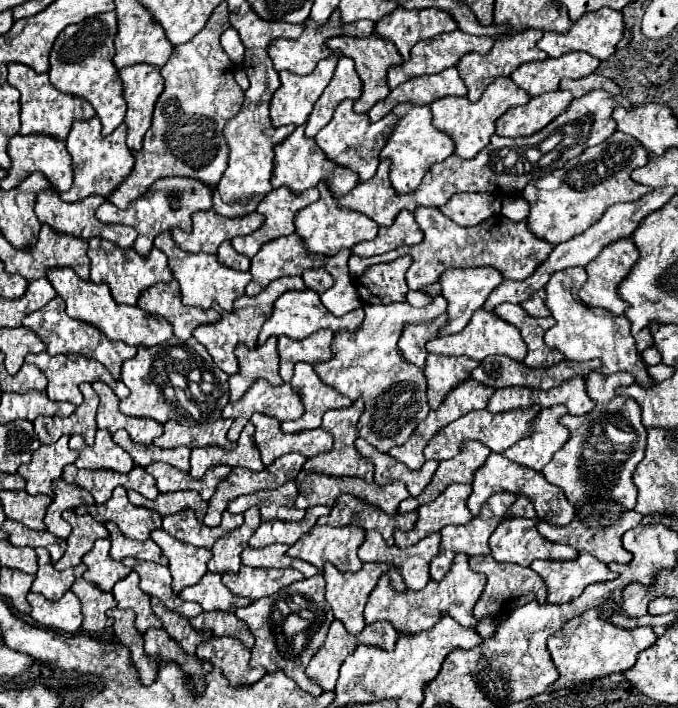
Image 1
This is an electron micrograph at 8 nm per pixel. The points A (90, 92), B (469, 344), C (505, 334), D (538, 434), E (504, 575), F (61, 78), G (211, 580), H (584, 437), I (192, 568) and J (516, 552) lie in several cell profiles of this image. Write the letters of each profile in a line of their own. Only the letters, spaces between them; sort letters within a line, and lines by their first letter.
A F
B C
D
E
G
H
I
J

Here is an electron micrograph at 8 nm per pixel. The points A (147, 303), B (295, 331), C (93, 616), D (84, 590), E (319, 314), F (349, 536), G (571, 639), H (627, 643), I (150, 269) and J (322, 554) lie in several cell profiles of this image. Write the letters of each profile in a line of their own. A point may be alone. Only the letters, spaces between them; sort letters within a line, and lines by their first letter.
A
B E
C D
F J
G H
I

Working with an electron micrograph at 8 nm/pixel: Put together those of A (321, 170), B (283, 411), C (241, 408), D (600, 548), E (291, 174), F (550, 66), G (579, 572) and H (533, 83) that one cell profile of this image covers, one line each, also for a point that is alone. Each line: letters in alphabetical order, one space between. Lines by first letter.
A E
B C
D
F H
G

